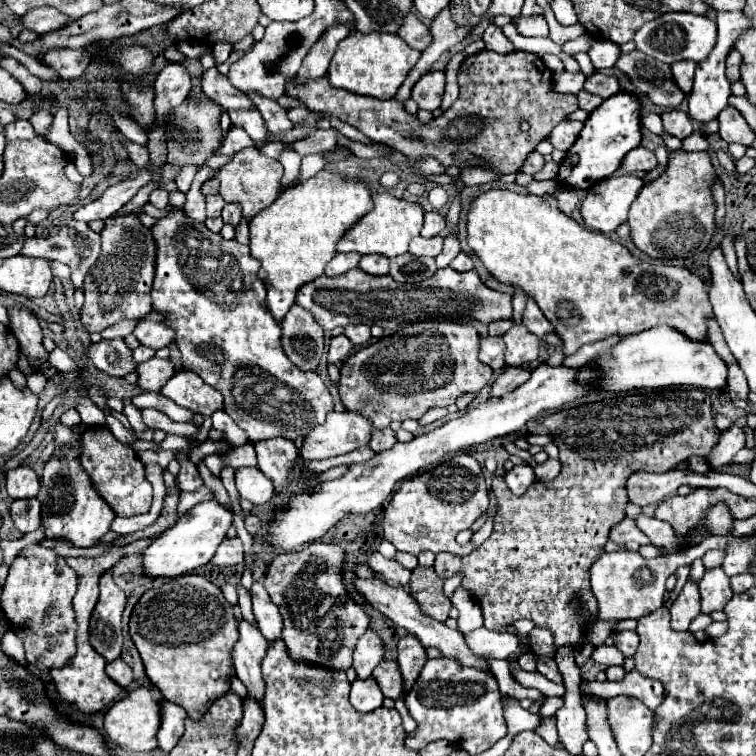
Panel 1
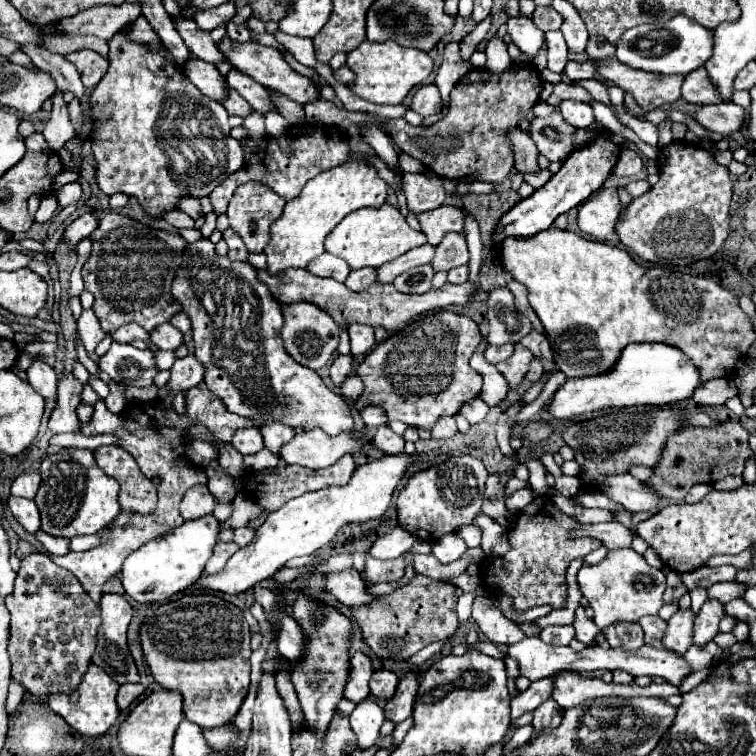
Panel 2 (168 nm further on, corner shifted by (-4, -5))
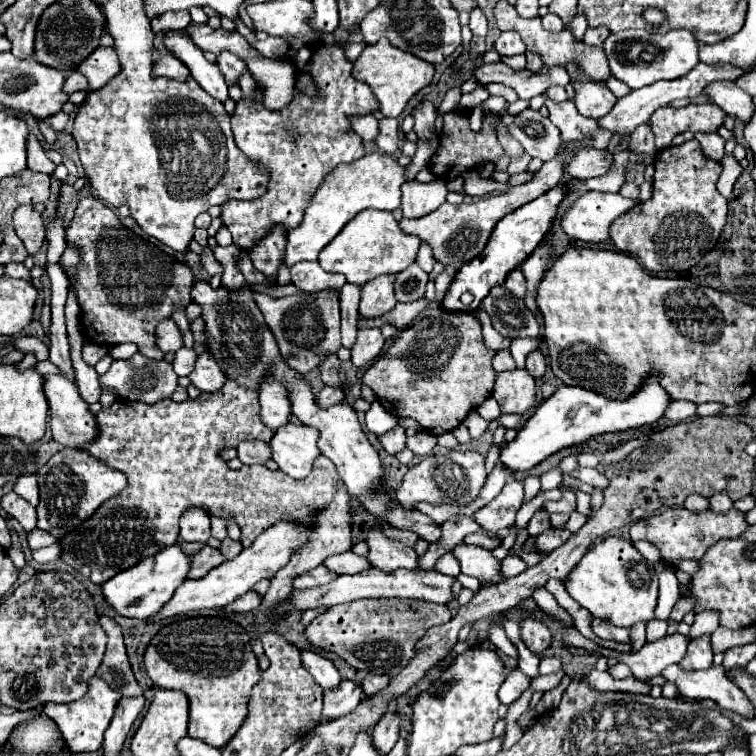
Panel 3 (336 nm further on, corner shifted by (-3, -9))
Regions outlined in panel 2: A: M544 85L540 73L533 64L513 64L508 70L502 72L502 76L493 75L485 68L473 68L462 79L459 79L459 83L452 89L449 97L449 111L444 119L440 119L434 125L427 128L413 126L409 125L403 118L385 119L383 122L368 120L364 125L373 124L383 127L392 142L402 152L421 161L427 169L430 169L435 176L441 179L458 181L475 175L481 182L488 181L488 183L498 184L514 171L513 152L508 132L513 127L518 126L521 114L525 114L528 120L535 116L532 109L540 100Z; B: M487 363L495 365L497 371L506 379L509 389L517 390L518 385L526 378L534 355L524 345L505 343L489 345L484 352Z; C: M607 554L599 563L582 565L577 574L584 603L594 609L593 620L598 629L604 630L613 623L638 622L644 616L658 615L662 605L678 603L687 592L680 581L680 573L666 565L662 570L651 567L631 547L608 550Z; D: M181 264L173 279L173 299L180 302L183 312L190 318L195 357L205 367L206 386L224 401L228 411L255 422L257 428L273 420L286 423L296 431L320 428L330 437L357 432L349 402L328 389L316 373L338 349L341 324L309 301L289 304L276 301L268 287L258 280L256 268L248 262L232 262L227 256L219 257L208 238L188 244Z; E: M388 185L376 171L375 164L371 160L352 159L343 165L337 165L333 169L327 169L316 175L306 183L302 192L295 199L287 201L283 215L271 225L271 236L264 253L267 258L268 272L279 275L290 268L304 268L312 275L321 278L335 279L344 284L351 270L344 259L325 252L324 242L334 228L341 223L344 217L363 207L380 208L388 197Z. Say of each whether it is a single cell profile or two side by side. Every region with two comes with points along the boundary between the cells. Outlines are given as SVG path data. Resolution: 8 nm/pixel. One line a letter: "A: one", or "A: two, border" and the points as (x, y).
A: one
B: two, border (515, 344), (511, 355), (495, 365)
C: two, border (662, 570), (665, 578), (665, 588), (661, 598), (665, 603)
D: two, border (281, 304), (282, 326), (280, 336), (285, 350), (295, 360), (316, 371)
E: two, border (325, 253), (315, 257), (302, 267)

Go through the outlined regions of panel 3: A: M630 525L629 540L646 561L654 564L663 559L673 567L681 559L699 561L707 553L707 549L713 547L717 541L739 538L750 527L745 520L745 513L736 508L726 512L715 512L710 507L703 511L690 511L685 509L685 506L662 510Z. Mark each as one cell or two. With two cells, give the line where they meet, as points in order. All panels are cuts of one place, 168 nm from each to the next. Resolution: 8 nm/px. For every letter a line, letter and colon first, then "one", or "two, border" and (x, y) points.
A: two, border (633, 543), (636, 540), (647, 540), (658, 550), (661, 559)

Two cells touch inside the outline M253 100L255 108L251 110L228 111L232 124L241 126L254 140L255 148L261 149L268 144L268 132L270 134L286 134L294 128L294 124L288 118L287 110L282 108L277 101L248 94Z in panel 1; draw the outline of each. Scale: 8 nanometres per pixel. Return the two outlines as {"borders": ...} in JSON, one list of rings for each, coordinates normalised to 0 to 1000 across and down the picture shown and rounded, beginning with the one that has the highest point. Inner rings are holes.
{"borders":[[[[328,124],[335,132],[336,139],[351,161],[357,177],[378,177],[389,169],[389,164],[381,156],[380,146],[373,143],[366,134],[356,132],[356,130],[343,127],[341,124]]],[[[339,142],[332,146],[306,146],[302,147],[302,151],[307,164],[319,167],[336,185],[337,196],[345,197],[354,190],[356,172]]]]}

